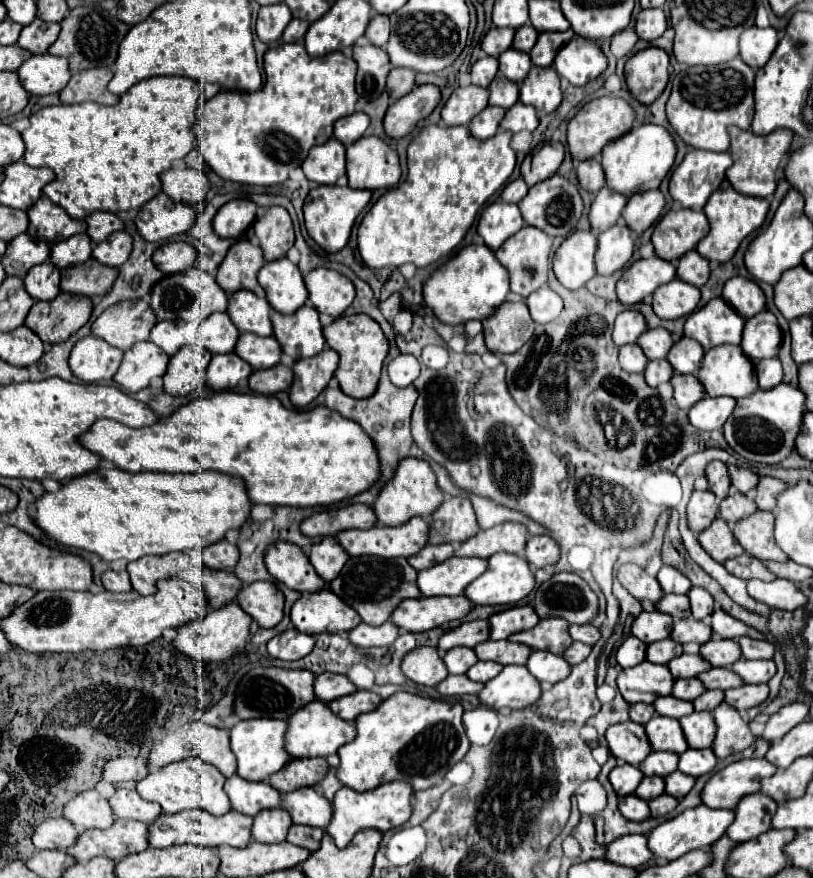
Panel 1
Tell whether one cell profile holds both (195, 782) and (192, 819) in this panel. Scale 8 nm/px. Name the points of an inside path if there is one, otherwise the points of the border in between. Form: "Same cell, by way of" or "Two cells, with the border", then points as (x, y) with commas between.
Two cells, with the border (163, 813), (175, 814), (184, 810), (200, 809), (209, 812), (212, 816), (221, 816), (227, 814), (232, 809)

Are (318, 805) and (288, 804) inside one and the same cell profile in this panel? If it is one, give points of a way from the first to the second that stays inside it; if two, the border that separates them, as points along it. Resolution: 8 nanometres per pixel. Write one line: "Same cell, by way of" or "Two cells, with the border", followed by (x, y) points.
Same cell, by way of (314, 804)

